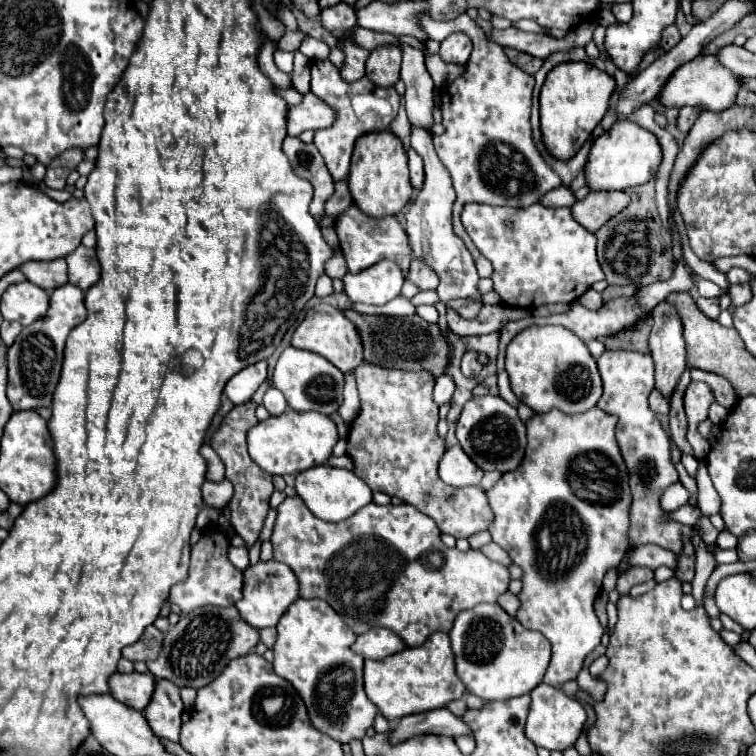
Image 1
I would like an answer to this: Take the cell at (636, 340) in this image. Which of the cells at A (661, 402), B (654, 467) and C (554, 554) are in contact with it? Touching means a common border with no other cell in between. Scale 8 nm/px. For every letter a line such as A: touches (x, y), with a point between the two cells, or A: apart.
A: apart
B: touches (629, 350)
C: apart

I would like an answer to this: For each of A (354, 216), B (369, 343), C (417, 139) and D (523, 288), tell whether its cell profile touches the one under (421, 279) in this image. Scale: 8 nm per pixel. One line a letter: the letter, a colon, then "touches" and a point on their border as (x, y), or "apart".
A: touches (409, 268)
B: apart
C: touches (431, 267)
D: apart

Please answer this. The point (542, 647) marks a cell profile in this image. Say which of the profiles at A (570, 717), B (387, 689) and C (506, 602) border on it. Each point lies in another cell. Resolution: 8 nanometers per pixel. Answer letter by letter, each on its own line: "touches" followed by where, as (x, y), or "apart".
A: touches (535, 686)
B: touches (454, 664)
C: touches (504, 609)

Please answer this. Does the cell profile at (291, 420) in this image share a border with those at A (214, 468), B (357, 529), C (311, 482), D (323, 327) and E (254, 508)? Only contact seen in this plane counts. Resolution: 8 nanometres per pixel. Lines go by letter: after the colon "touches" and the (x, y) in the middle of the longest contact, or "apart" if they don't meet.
A: apart
B: apart
C: touches (310, 467)
D: apart
E: touches (250, 455)

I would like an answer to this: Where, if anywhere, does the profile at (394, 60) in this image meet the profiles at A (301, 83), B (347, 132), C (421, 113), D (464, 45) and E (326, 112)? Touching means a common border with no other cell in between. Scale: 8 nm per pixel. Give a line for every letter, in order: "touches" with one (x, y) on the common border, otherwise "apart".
A: apart
B: touches (377, 84)
C: touches (400, 64)
D: apart
E: apart

